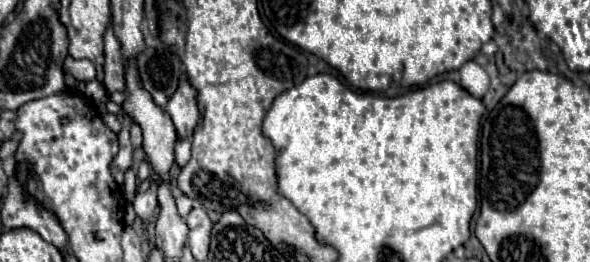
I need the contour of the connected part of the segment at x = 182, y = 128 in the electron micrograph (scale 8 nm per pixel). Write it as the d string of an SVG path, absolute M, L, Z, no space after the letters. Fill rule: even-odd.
M181 78L177 92L173 94L173 98L169 100L169 104L165 108L165 112L171 116L171 120L175 124L179 140L189 140L199 122L199 108L195 102L195 94L197 92L187 82L187 78Z

